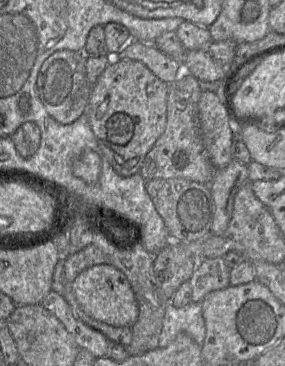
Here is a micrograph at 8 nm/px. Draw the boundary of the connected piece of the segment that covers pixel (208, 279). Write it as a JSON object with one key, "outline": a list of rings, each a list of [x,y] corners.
{"outline":[[[221,257],[199,260],[189,279],[191,301],[201,302],[207,293],[229,286],[229,271]]]}

